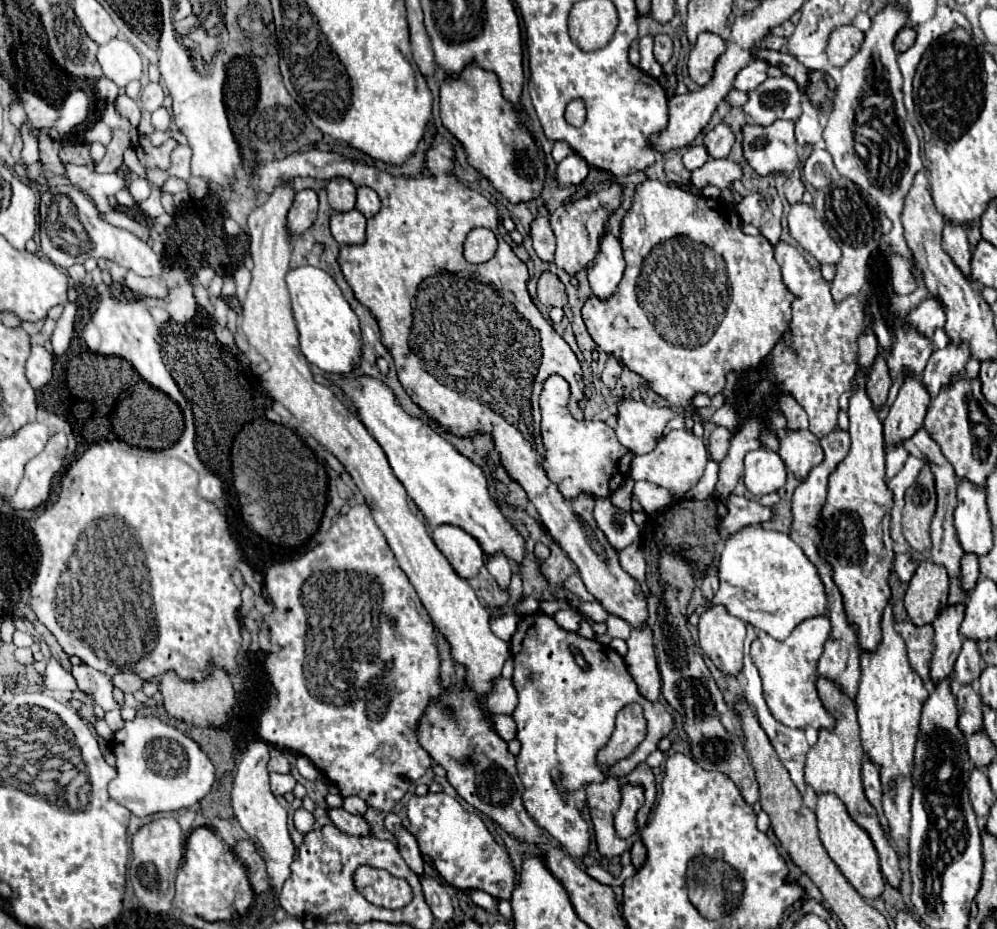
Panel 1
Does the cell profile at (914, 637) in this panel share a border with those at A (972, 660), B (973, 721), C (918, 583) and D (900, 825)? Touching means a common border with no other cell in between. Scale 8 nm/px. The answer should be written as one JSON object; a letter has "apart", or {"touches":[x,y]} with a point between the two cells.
{"A":"apart","B":"apart","C":{"touches":[918,624]},"D":{"touches":[908,658]}}

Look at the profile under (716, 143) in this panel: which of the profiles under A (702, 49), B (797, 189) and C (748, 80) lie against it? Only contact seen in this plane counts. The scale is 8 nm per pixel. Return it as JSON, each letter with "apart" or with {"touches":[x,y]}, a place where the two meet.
{"A":"apart","B":"apart","C":"apart"}

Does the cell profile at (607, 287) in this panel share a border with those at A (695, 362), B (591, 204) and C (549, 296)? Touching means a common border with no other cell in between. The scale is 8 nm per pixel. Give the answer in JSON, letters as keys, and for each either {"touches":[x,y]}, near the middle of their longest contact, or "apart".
{"A":{"touches":[621,277]},"B":{"touches":[599,250]},"C":"apart"}

